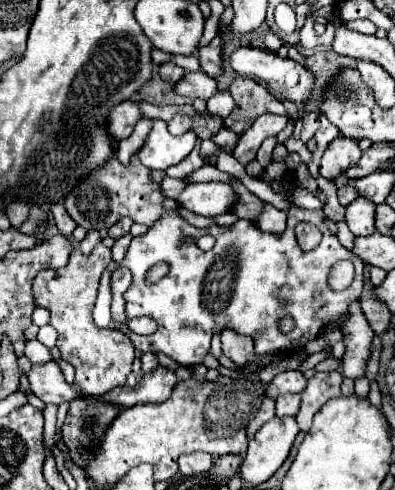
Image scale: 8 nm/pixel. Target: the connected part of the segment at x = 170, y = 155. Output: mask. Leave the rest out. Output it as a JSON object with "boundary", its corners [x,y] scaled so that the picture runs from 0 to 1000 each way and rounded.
{"boundary":[[[403,247],[387,255],[387,267],[377,271],[367,296],[352,304],[352,324],[377,345],[418,349],[423,341],[458,333],[489,308],[494,292],[494,271],[443,280],[423,267],[423,255]]]}

